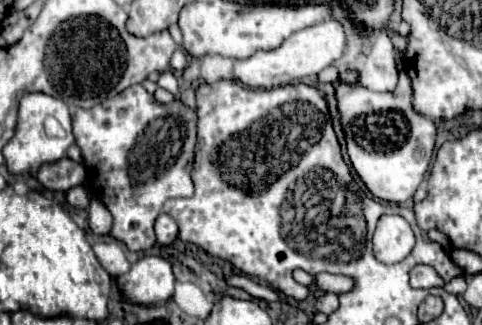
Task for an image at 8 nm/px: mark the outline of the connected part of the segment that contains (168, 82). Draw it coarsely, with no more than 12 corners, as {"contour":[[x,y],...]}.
{"contour":[[162,73],[158,85],[178,93],[178,81],[172,73]]}

